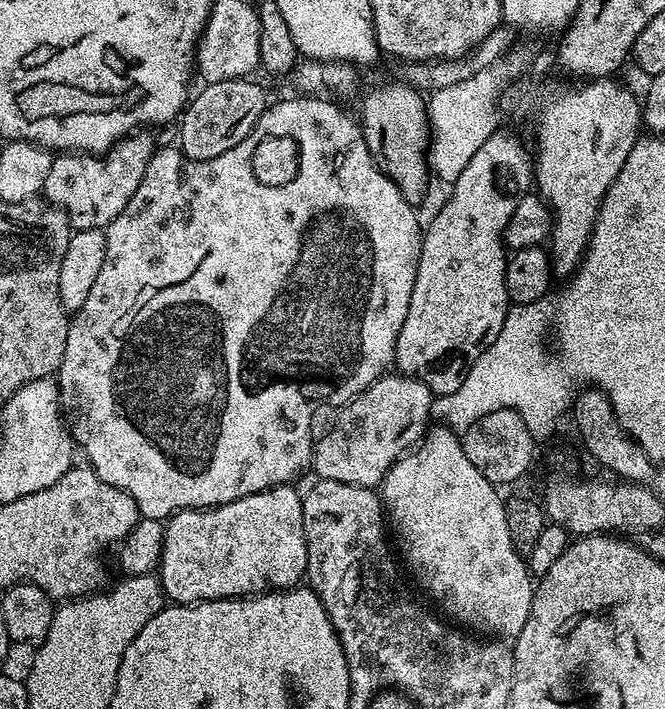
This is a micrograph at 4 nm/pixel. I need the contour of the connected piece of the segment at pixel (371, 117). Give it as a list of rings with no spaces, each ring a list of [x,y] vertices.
[[[407,82],[400,84],[384,84],[373,92],[364,96],[364,105],[358,111],[360,126],[364,130],[367,145],[370,146],[372,157],[376,159],[380,169],[402,190],[404,197],[413,202],[419,202],[428,188],[428,176],[430,180],[430,167],[428,165],[428,154],[430,152],[430,123],[426,100],[417,89],[411,88]]]

